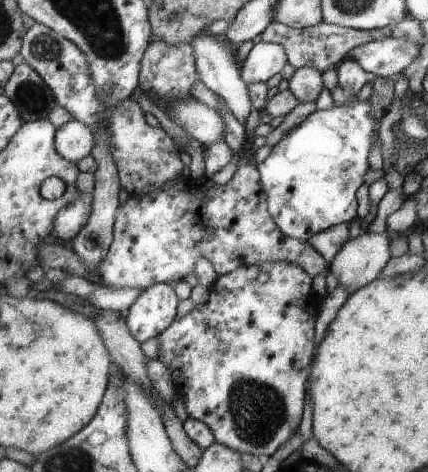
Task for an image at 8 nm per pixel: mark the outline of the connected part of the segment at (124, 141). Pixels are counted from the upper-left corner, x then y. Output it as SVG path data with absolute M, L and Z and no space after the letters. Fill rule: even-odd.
M133 98L126 99L117 109L108 115L110 130L113 136L112 150L119 170L120 187L130 195L141 195L153 187L168 187L181 177L184 164L181 161L181 149L161 127L151 127L145 120L145 114Z

